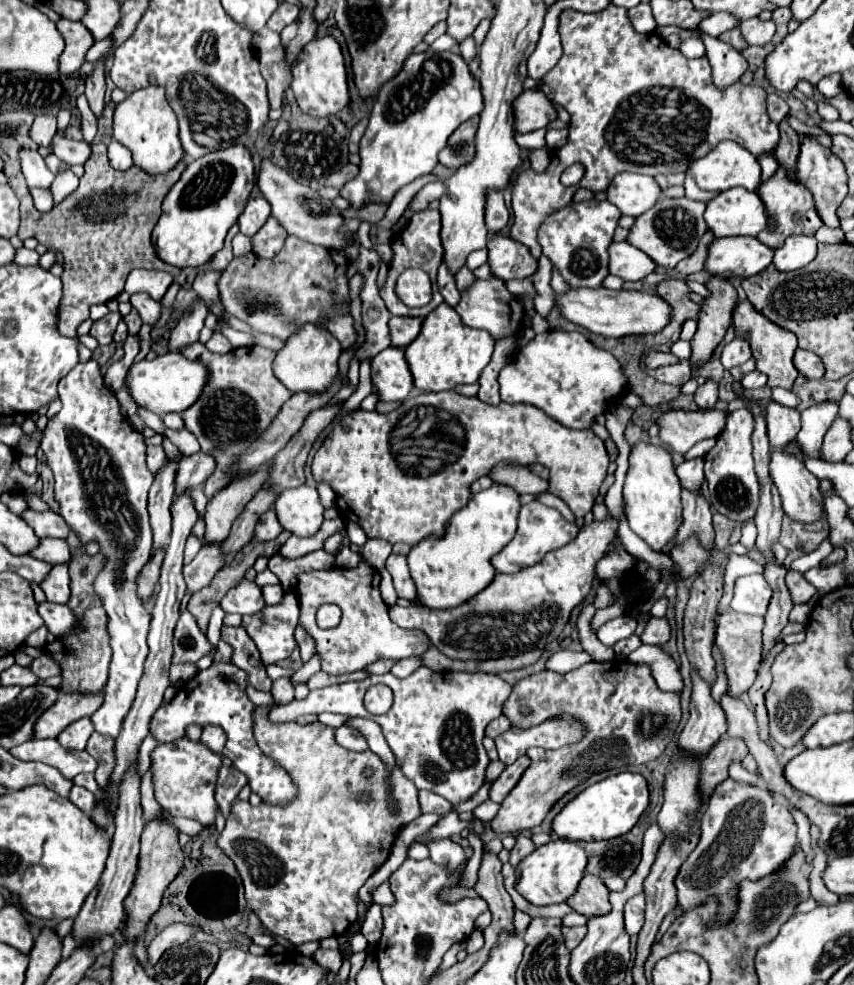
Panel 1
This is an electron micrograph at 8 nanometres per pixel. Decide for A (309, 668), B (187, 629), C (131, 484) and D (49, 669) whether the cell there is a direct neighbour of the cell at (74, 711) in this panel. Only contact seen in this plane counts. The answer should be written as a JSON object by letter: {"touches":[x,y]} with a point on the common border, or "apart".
{"A":"apart","B":"apart","C":{"touches":[99,705]},"D":"apart"}

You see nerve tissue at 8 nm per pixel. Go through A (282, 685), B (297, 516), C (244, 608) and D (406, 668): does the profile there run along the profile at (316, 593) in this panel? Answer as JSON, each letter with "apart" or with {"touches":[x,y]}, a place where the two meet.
{"A":"apart","B":"apart","C":"apart","D":{"touches":[408,657]}}

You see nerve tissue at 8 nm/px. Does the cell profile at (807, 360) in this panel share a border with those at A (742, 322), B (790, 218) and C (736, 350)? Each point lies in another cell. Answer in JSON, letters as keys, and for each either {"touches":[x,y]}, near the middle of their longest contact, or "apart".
{"A":{"touches":[794,363]},"B":"apart","C":"apart"}

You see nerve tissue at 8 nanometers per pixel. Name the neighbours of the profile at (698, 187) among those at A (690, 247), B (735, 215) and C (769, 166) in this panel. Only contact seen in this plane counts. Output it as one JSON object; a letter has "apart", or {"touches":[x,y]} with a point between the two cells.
{"A":{"touches":[693,200]},"B":{"touches":[731,188]},"C":{"touches":[761,169]}}

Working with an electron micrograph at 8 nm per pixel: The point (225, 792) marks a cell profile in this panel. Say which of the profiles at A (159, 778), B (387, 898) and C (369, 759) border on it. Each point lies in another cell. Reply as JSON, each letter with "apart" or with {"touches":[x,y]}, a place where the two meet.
{"A":{"touches":[215,787]},"B":"apart","C":{"touches":[231,808]}}

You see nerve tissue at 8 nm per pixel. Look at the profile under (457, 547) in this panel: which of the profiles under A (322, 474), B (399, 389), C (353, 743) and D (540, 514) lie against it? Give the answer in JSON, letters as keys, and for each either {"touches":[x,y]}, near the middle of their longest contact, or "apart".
{"A":{"touches":[446,525]},"B":"apart","C":"apart","D":{"touches":[506,543]}}

